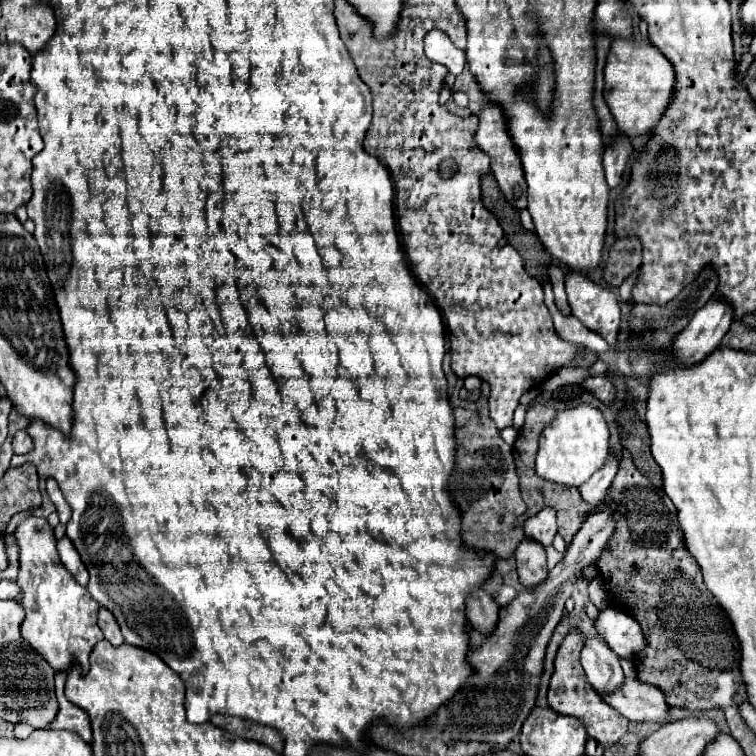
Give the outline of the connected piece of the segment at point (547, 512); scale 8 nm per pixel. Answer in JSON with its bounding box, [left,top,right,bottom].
[524,507,556,547]

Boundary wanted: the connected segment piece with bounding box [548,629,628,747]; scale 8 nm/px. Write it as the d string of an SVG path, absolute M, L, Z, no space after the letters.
M572 629L572 633L560 645L556 661L554 661L556 671L552 675L550 691L548 691L548 705L556 713L560 713L560 715L572 715L572 717L580 719L582 725L586 727L586 733L588 733L590 739L596 739L602 747L610 747L610 745L614 745L626 733L628 721L616 709L610 709L610 705L602 703L600 697L596 695L596 691L592 689L592 685L588 683L580 663L582 637L584 637L582 633L578 633L576 629Z

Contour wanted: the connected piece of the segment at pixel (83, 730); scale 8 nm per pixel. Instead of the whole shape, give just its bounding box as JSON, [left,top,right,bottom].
[48,673,92,743]

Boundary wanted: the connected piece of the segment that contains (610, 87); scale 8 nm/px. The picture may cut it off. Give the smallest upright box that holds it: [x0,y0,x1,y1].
[604,39,674,137]

